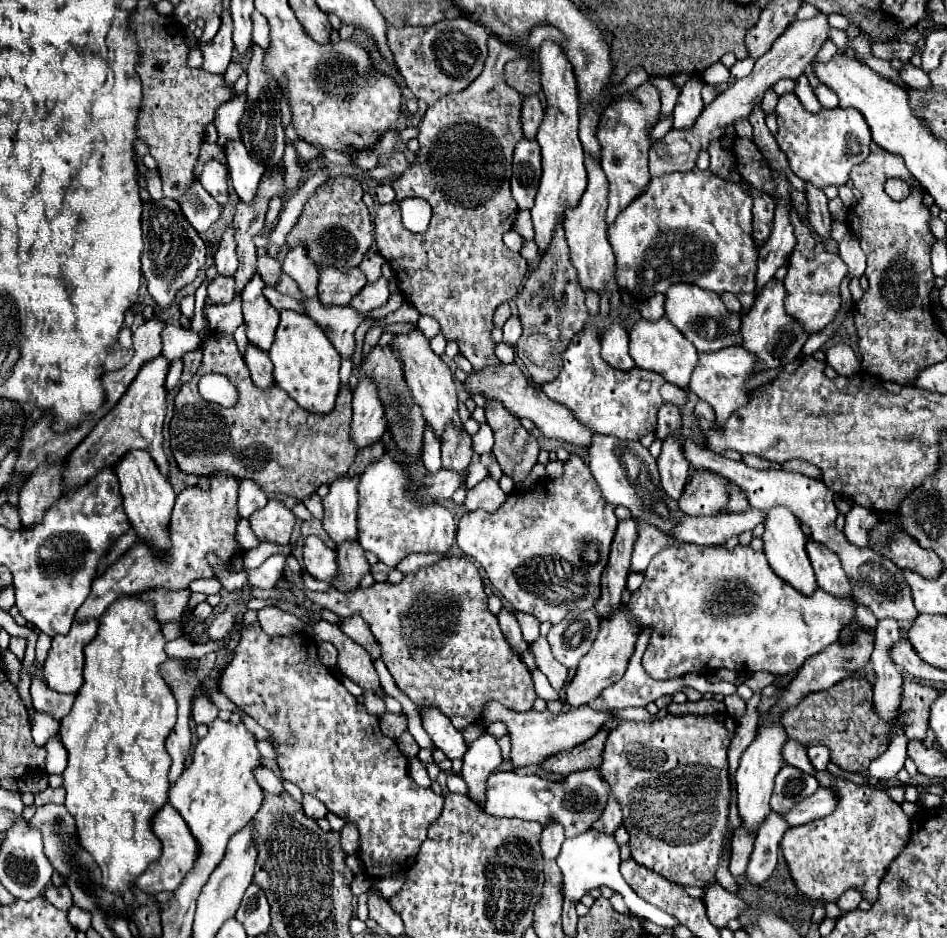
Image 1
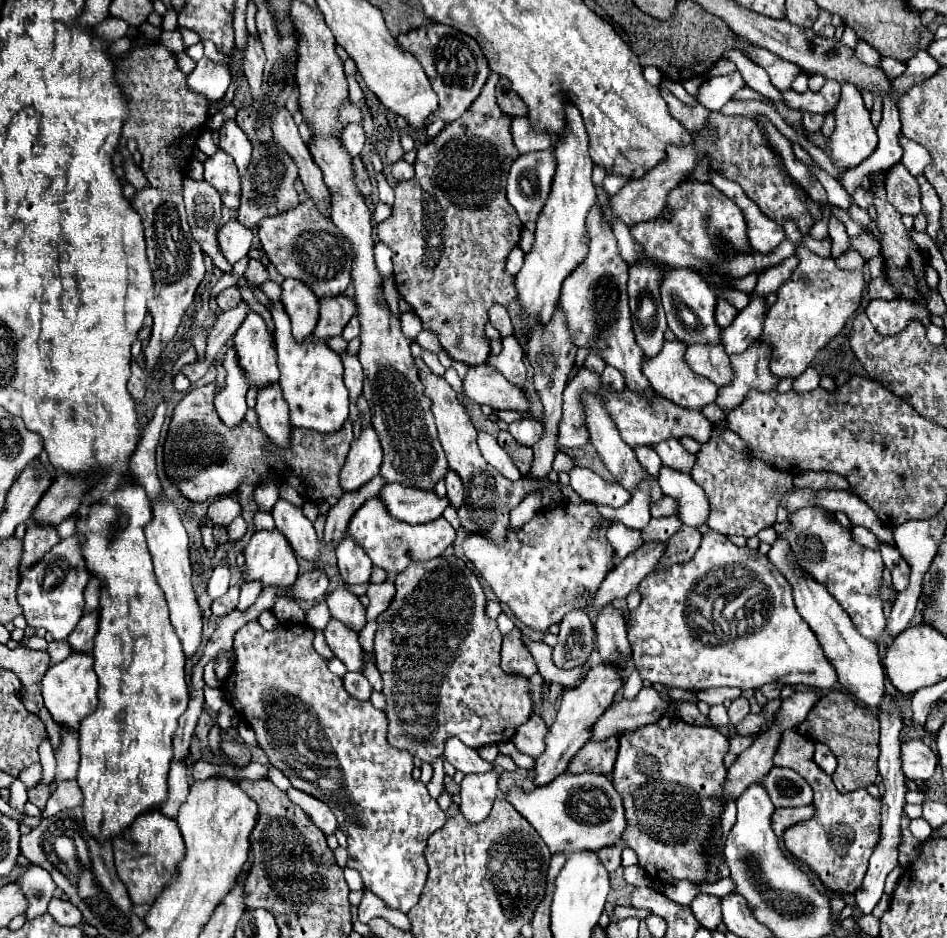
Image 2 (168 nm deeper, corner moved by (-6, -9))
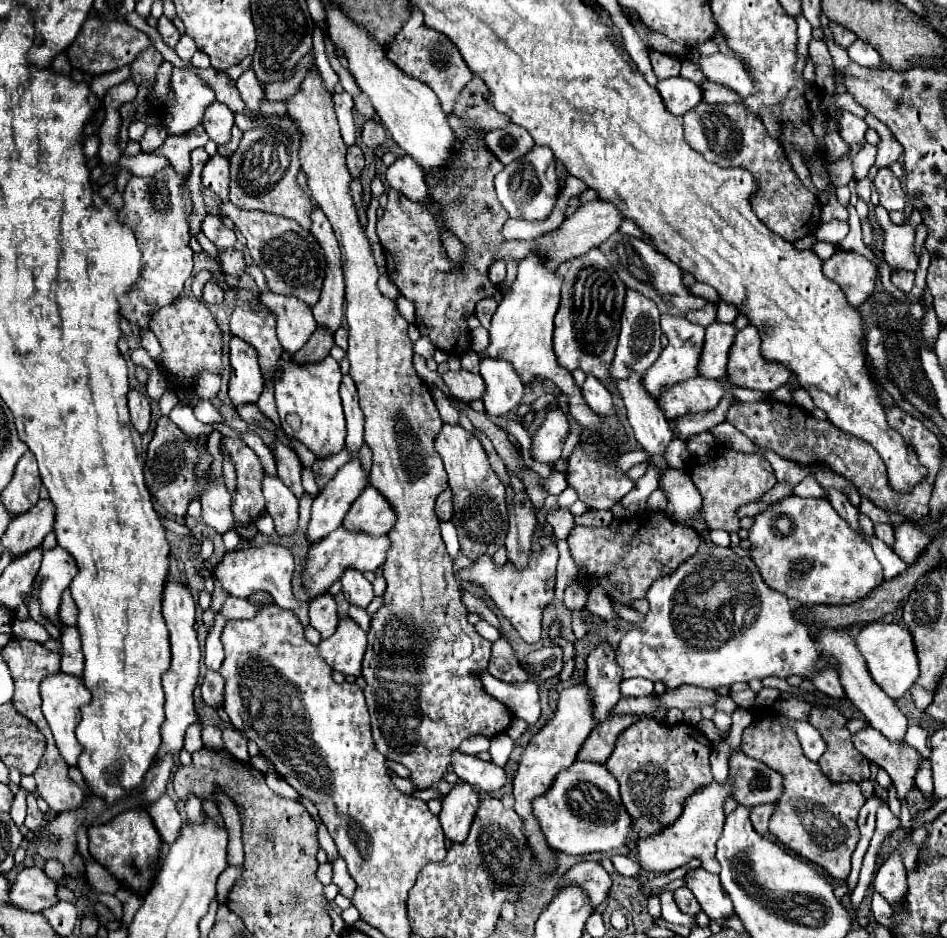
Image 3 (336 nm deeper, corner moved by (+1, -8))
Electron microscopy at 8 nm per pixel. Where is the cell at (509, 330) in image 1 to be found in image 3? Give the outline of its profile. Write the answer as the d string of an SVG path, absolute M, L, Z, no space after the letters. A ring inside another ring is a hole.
M484 357L480 361L480 375L486 383L486 393L482 397L486 413L506 415L520 405L524 397L524 383L510 361Z

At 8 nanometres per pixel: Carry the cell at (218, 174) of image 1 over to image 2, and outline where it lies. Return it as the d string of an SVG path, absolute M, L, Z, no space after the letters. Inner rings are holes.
M217 150L217 154L205 160L205 180L217 188L217 192L221 194L223 206L231 210L239 208L241 182L239 182L239 172L235 170L235 162L231 162L229 154L223 154L223 150Z

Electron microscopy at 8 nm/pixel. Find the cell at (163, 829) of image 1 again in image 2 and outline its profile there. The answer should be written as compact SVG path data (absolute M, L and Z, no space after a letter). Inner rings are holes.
M157 810L139 814L139 818L135 818L135 822L125 832L121 832L121 836L113 840L113 858L117 876L127 886L129 898L135 904L151 904L169 884L169 878L177 870L177 862L183 856L185 856L185 844L177 822L163 816Z

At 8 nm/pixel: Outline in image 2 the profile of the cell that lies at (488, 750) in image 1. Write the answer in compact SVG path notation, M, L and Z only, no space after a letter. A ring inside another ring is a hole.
M497 768L491 770L489 774L471 774L463 778L459 792L461 796L459 812L463 812L467 822L479 824L489 816L493 800L499 794L497 780L499 780Z

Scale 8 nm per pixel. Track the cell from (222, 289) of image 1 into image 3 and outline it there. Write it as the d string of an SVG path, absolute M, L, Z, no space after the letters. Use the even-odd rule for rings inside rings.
M206 283L202 301L204 303L222 303L222 299L224 299L224 291L216 283Z

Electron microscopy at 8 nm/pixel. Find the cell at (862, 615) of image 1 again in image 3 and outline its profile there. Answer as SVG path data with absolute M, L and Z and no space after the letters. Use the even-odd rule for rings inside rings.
M790 495L776 505L772 505L762 515L756 515L756 521L750 529L752 541L752 559L760 567L764 581L784 593L788 599L796 599L804 605L852 605L864 599L872 589L876 589L882 577L882 565L872 553L872 547L844 525L844 519L832 509L826 499L804 499L798 495Z

